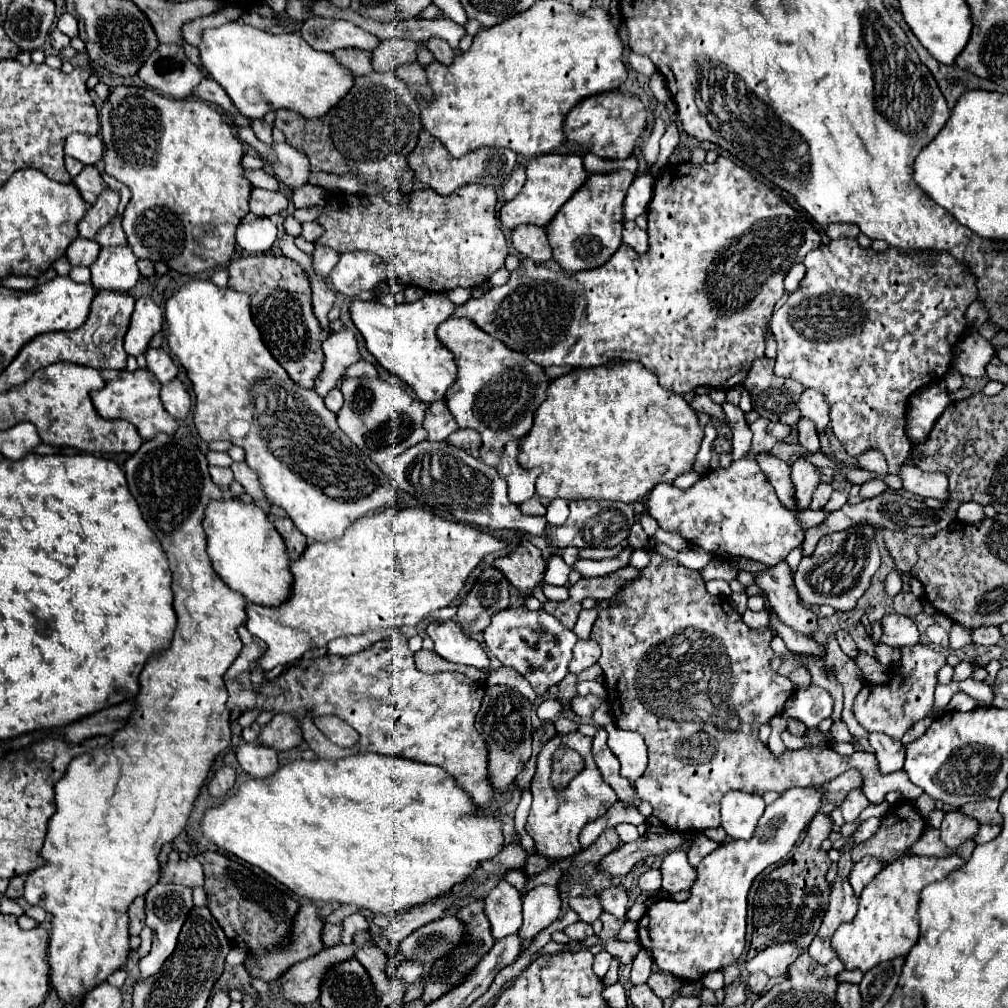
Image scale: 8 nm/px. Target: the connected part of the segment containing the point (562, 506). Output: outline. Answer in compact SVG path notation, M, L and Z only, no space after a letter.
M552 499L548 503L548 513L546 513L546 521L552 525L552 527L558 527L566 521L568 517L568 501L562 501L562 499Z

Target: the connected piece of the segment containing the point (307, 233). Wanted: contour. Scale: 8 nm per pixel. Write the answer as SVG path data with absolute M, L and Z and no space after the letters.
M312 221L312 223L302 223L302 237L304 237L306 241L316 243L318 237L322 237L322 233L324 233L324 229L322 229L320 223L316 223L316 221Z

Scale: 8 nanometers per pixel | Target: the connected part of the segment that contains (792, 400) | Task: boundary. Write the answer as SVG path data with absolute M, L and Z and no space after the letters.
M762 357L752 363L746 377L746 387L752 395L754 411L768 421L780 421L786 425L796 425L800 419L798 397L804 393L804 385L798 381L782 379L774 375L774 359Z

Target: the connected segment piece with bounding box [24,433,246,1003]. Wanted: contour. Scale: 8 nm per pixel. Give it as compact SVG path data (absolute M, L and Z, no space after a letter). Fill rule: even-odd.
M158 433L158 437L144 441L142 447L130 455L130 459L124 465L124 473L128 479L128 487L130 493L134 495L146 523L150 525L150 529L156 533L156 537L160 539L168 561L170 561L170 571L172 571L172 591L174 591L174 609L178 615L178 623L174 629L174 637L168 649L154 653L150 657L150 661L146 663L146 667L140 673L140 693L136 697L136 709L132 711L130 721L126 723L126 727L122 731L118 731L114 735L114 743L106 745L102 749L94 749L90 753L78 755L70 761L66 775L56 783L56 813L52 815L52 819L48 821L48 833L44 839L44 847L42 847L42 857L46 859L46 865L38 867L36 871L32 871L26 879L26 887L24 887L24 899L30 905L44 905L46 911L52 913L52 929L50 929L50 947L48 947L48 963L50 963L50 981L52 987L56 989L60 1001L64 1003L74 1003L74 1001L82 1001L84 995L94 989L98 983L104 983L114 971L122 969L126 965L128 953L130 953L130 919L128 919L128 907L130 903L146 893L152 885L158 883L158 855L160 855L160 847L168 841L174 841L178 837L178 833L184 829L186 819L192 811L192 803L200 793L200 787L204 785L208 771L216 759L216 755L220 751L224 751L230 745L230 713L226 709L226 687L224 687L224 673L226 669L232 665L232 661L238 657L240 649L242 649L242 641L238 637L236 627L242 625L246 621L246 599L238 593L232 591L220 577L218 573L212 569L210 557L206 553L206 533L202 529L202 519L204 519L204 511L208 507L210 501L220 501L222 499L222 491L218 489L218 485L214 485L214 481L210 479L208 473L208 461L204 457L204 453L188 439L176 439L176 437L168 437L164 433ZM58 881L62 881L62 889L58 895Z

